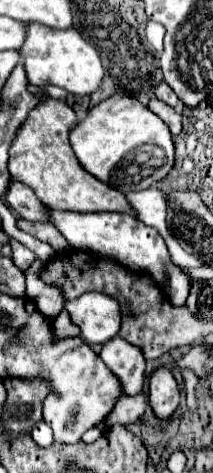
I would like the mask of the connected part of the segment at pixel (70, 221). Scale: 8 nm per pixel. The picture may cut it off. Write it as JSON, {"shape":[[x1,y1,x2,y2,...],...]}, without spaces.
{"shape":[[45,209,47,217,64,238,71,244,77,245,77,249,93,249,93,253,109,253,121,261,121,265,129,265,131,269,141,269,143,273,149,273,159,287,163,287,163,277,169,277,169,299,175,307,181,307,185,303,185,297,189,293,189,277,171,263,167,245,163,237,157,233,155,227,149,227,137,219,133,219,127,213,75,213,75,211,55,211]]}

